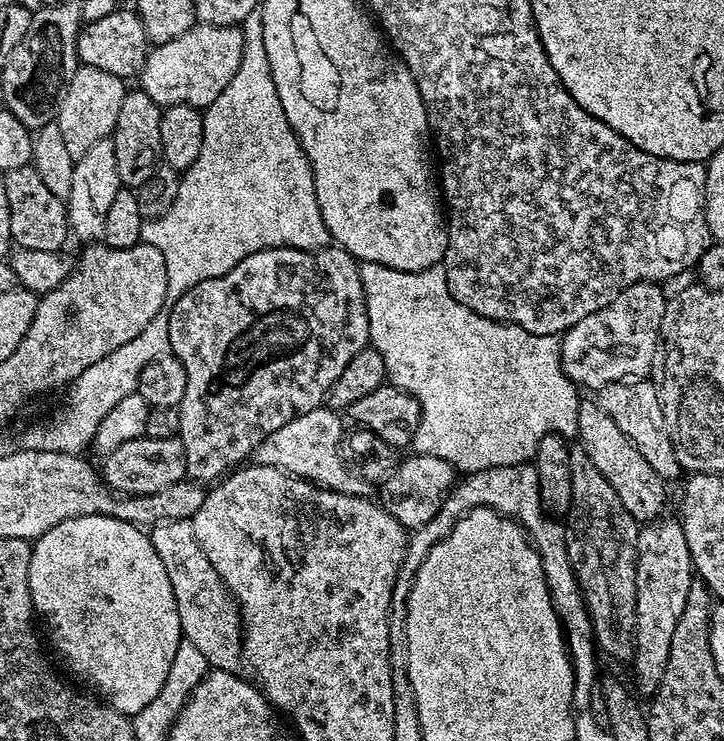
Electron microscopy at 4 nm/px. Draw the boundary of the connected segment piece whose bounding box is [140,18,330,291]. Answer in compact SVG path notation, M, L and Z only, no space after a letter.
M252 18L246 24L246 43L242 50L242 62L238 62L238 70L234 74L232 82L226 86L222 94L206 110L204 117L204 133L202 134L202 154L194 166L190 166L182 173L182 179L178 186L178 198L174 198L174 206L166 210L165 216L155 222L145 222L142 226L141 241L145 245L162 250L162 258L168 260L169 288L188 289L188 280L196 284L202 278L218 278L225 270L238 266L242 258L246 258L249 252L261 252L263 248L273 246L287 246L297 248L303 252L319 253L321 248L329 247L329 234L326 230L326 222L322 220L322 210L318 206L318 194L313 192L312 183L314 174L312 164L304 157L304 147L296 139L296 132L288 125L286 110L280 108L278 90L272 85L270 74L270 62L264 53L264 37L262 36L262 22L259 18Z

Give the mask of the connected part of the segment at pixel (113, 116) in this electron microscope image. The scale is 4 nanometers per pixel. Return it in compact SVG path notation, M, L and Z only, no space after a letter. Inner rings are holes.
M80 64L77 67L74 78L70 78L70 82L64 88L60 109L56 112L54 121L58 130L62 130L66 151L71 154L73 160L80 160L86 154L86 150L90 150L90 146L111 137L126 91L124 84L125 81L121 77L106 74L106 70L98 70L98 66Z

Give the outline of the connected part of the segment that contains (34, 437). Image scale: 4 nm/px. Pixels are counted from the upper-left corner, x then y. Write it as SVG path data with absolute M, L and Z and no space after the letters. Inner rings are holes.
M164 307L158 310L158 314L151 319L146 330L138 334L138 338L130 338L130 342L118 346L118 350L110 350L106 358L94 362L94 366L89 366L87 370L82 370L76 381L68 385L66 389L68 397L65 398L60 413L45 428L34 429L22 442L23 447L35 452L53 452L71 456L87 453L92 448L92 439L94 434L98 434L102 418L106 418L106 414L110 414L110 410L114 410L114 406L118 406L122 398L136 391L142 370L146 370L150 362L154 362L159 356L169 355L169 342L168 308Z

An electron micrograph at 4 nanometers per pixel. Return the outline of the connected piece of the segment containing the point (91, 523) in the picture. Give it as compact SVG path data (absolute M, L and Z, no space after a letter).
M90 514L78 518L66 518L66 522L58 522L58 526L46 530L46 534L42 534L32 544L28 577L30 578L30 598L35 615L39 619L40 616L44 619L44 624L48 627L48 636L52 639L52 644L56 647L61 662L85 684L83 687L85 689L93 688L93 690L88 690L95 693L109 708L122 713L123 716L135 718L142 710L146 710L146 706L150 706L150 702L161 690L166 675L170 672L170 665L174 662L175 651L178 650L180 641L183 639L177 603L174 601L173 586L170 578L167 577L166 566L158 557L158 552L154 550L151 535L143 527L134 525L129 520L120 520L117 516Z

